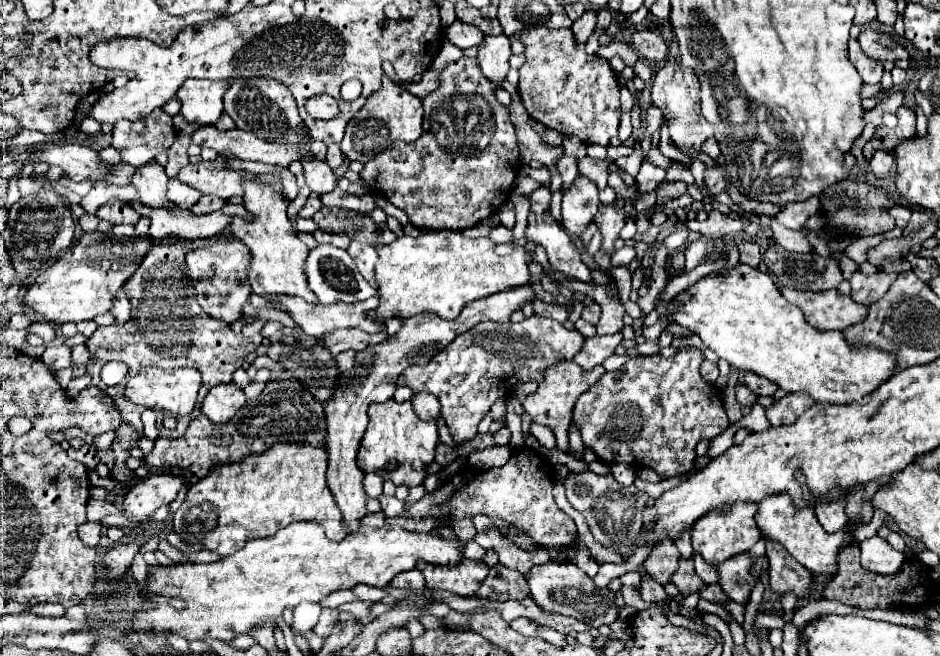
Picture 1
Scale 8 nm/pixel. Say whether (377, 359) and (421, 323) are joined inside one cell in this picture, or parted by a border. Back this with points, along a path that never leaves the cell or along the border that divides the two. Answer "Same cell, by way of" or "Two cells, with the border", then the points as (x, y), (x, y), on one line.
Same cell, by way of (405, 347)

